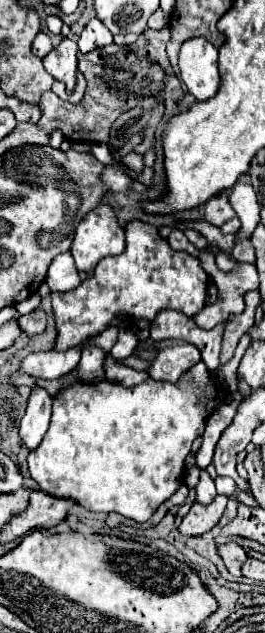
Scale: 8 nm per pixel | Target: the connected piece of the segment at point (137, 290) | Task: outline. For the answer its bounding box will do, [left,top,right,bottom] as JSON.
[52,221,206,351]

